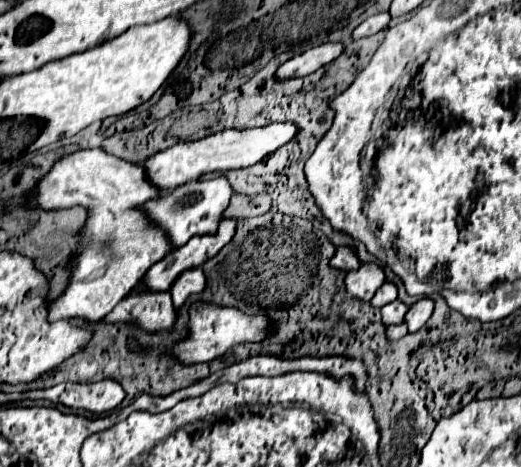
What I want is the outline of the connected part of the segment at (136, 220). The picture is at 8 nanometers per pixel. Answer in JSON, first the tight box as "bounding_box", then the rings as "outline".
{"bounding_box":[25,149,171,323],"outline":[[[85,149],[61,157],[61,161],[57,161],[53,169],[49,169],[49,173],[45,173],[45,177],[37,183],[37,189],[25,195],[27,197],[25,205],[37,205],[37,209],[43,210],[62,209],[64,206],[70,206],[70,200],[75,200],[75,204],[87,207],[89,211],[85,227],[101,229],[101,239],[85,239],[83,251],[73,261],[67,289],[47,305],[49,323],[59,319],[85,319],[89,323],[101,321],[137,285],[137,281],[145,275],[145,271],[171,251],[167,235],[161,229],[153,227],[149,219],[139,211],[141,203],[155,199],[157,195],[159,191],[147,181],[145,169],[141,169],[141,165],[133,165],[125,159],[109,155],[103,149]]]}

